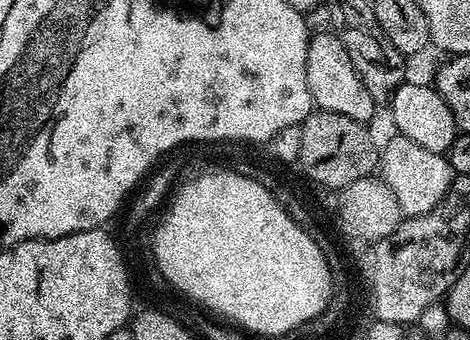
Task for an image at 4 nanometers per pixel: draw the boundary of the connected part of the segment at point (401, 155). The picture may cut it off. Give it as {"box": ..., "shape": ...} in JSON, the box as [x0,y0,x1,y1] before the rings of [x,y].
{"box":[378,134,454,216],"shape":[[[393,134],[388,144],[383,144],[378,155],[378,171],[386,185],[394,189],[398,197],[401,216],[425,215],[434,210],[452,187],[454,172],[444,155],[430,149],[422,149],[418,141],[410,141],[405,135]]]}

